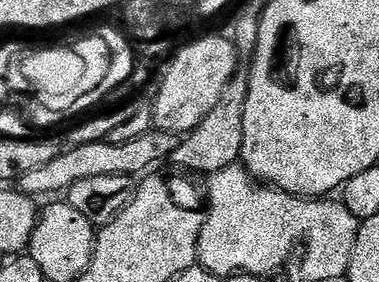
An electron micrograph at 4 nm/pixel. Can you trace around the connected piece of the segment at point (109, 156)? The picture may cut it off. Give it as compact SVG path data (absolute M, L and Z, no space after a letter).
M151 128L146 135L138 135L138 139L130 139L130 143L110 143L106 139L85 141L73 144L73 149L57 152L50 163L39 167L36 171L26 171L18 178L19 192L36 199L39 193L63 194L74 183L82 179L94 179L98 175L122 175L135 178L136 173L144 173L151 165L159 161L167 162L178 144L177 134L164 133L158 128Z

